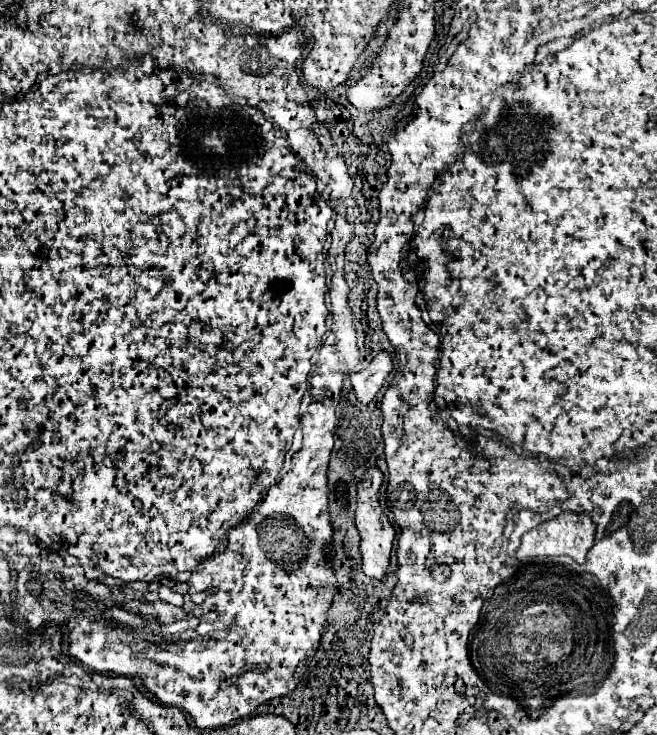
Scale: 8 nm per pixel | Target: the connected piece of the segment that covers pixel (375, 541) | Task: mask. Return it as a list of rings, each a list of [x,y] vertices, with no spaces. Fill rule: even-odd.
[[[378,468],[366,470],[364,478],[358,486],[358,500],[356,500],[356,528],[360,532],[360,554],[362,554],[362,570],[370,578],[382,578],[388,564],[390,564],[390,552],[394,542],[394,528],[388,522],[388,516],[382,512],[378,504],[378,488],[382,484],[382,472]]]

